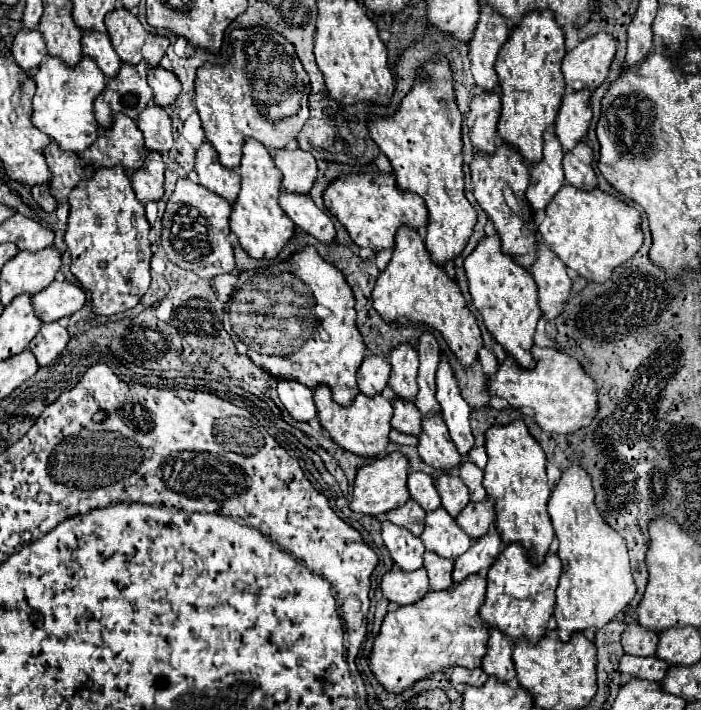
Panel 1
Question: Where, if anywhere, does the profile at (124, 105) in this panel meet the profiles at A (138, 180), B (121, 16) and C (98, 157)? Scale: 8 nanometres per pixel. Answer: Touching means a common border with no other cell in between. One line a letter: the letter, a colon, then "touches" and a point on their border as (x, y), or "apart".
A: apart
B: touches (137, 63)
C: touches (126, 115)

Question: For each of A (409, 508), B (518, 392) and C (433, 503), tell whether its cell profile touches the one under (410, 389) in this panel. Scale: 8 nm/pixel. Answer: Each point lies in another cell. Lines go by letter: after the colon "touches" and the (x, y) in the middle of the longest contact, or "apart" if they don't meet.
A: apart
B: apart
C: apart

